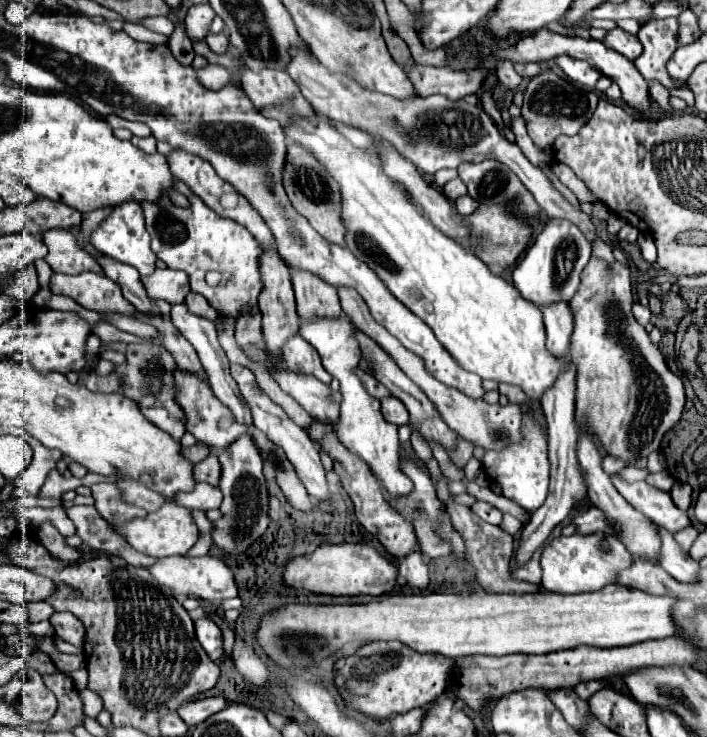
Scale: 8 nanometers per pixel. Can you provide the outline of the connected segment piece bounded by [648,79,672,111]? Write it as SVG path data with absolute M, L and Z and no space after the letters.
M650 79L648 81L648 91L650 91L650 97L664 109L664 111L672 111L670 105L668 105L668 89L660 83L656 83L656 79Z

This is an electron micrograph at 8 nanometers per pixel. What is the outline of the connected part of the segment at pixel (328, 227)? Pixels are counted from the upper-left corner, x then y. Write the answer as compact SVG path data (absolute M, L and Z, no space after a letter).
M296 143L286 145L286 163L282 169L282 185L290 197L292 207L310 221L310 225L330 243L344 245L344 225L340 223L340 193L336 191L336 185L332 183L330 175L304 151L302 147L296 147Z

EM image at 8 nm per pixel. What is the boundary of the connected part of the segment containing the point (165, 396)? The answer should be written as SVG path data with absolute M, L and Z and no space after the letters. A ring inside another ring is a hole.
M142 341L142 343L132 343L126 347L126 361L120 365L114 365L114 371L110 375L106 377L96 373L84 375L82 385L96 393L108 393L108 395L118 393L136 403L152 403L152 405L138 405L142 415L148 421L152 421L156 427L164 429L174 441L180 441L182 435L186 433L186 415L176 401L176 395L178 395L176 381L174 381L176 367L178 365L172 359L172 353L164 345Z

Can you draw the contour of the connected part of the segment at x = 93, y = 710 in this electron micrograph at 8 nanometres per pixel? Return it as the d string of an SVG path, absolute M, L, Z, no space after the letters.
M90 689L80 691L80 699L84 703L84 715L88 717L96 717L102 711L102 699L96 697L96 693L92 693Z

